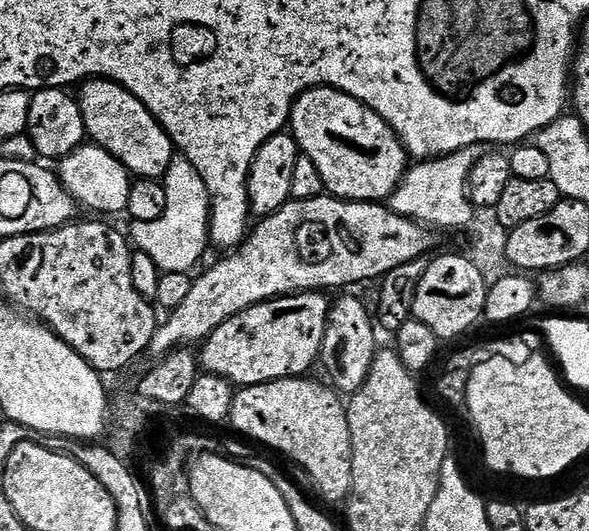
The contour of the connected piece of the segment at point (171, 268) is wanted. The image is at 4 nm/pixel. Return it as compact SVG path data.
M174 156L171 167L165 173L163 184L167 191L167 211L159 215L159 219L154 221L133 221L133 233L131 241L140 252L151 255L155 263L161 268L162 273L188 273L194 272L193 268L201 261L201 256L205 253L205 248L210 248L209 239L209 215L211 212L211 198L207 187L203 183L203 175L195 171L195 167L185 157Z

